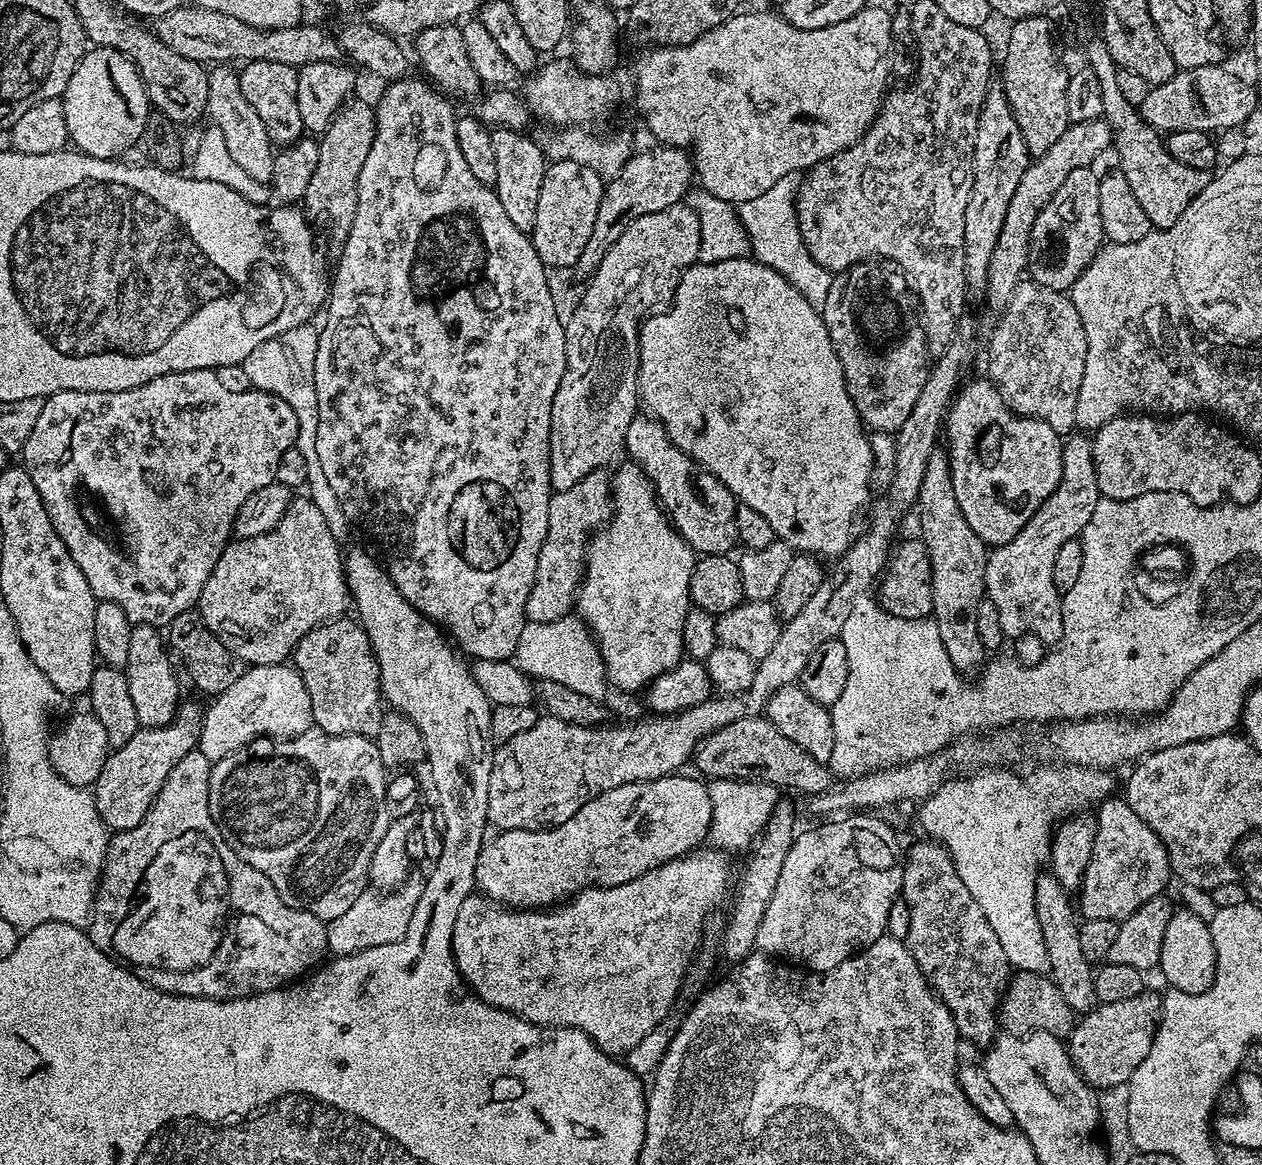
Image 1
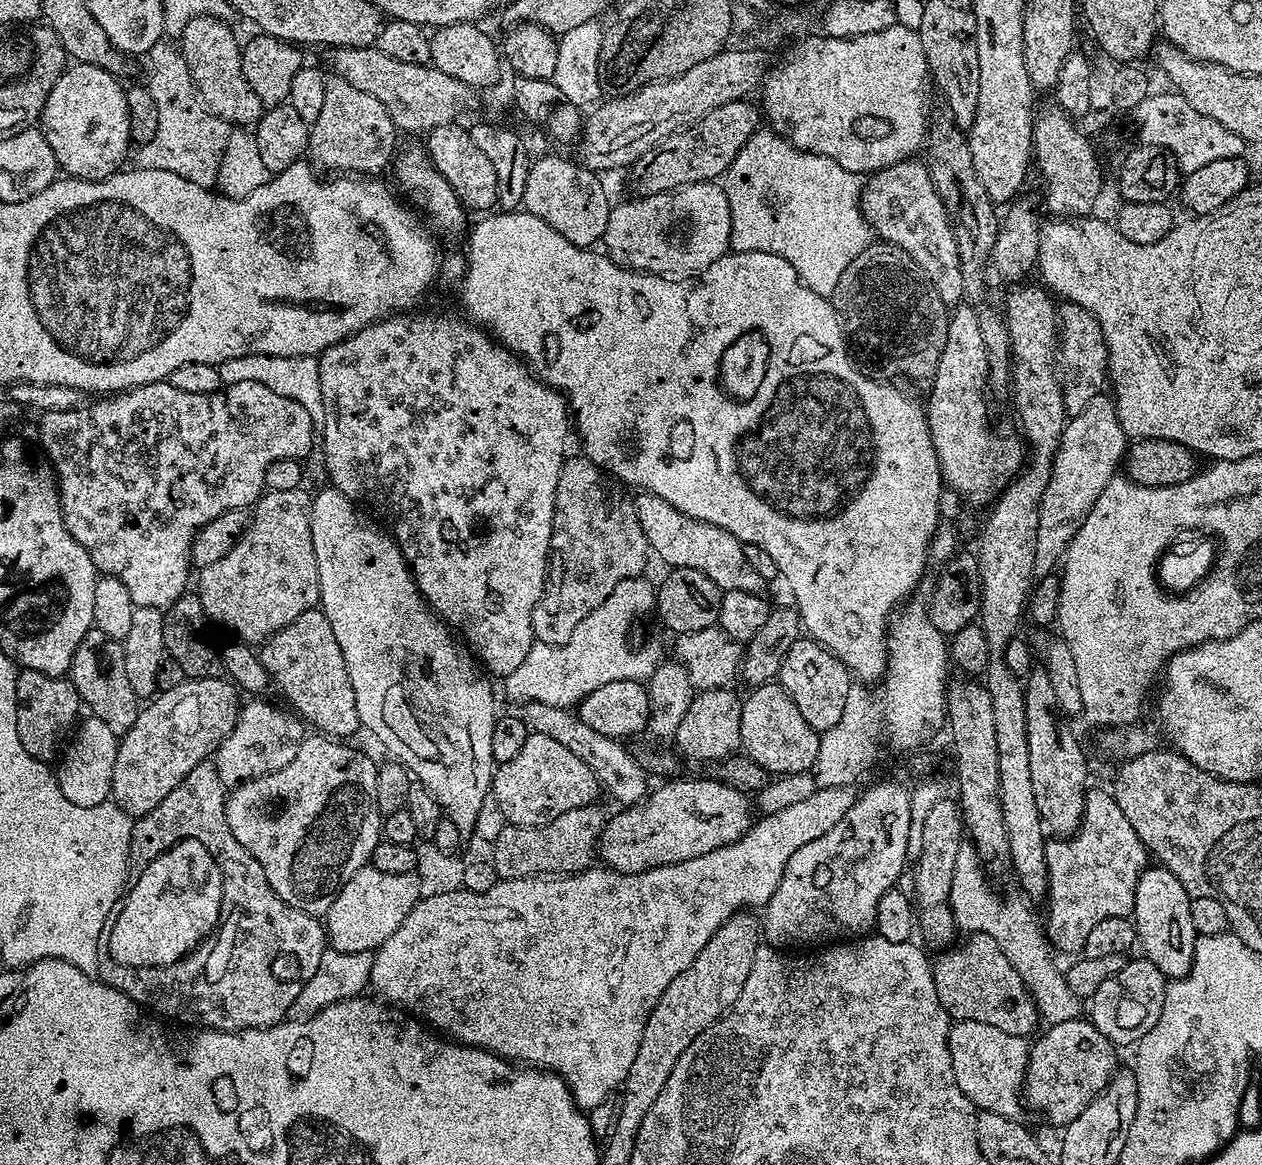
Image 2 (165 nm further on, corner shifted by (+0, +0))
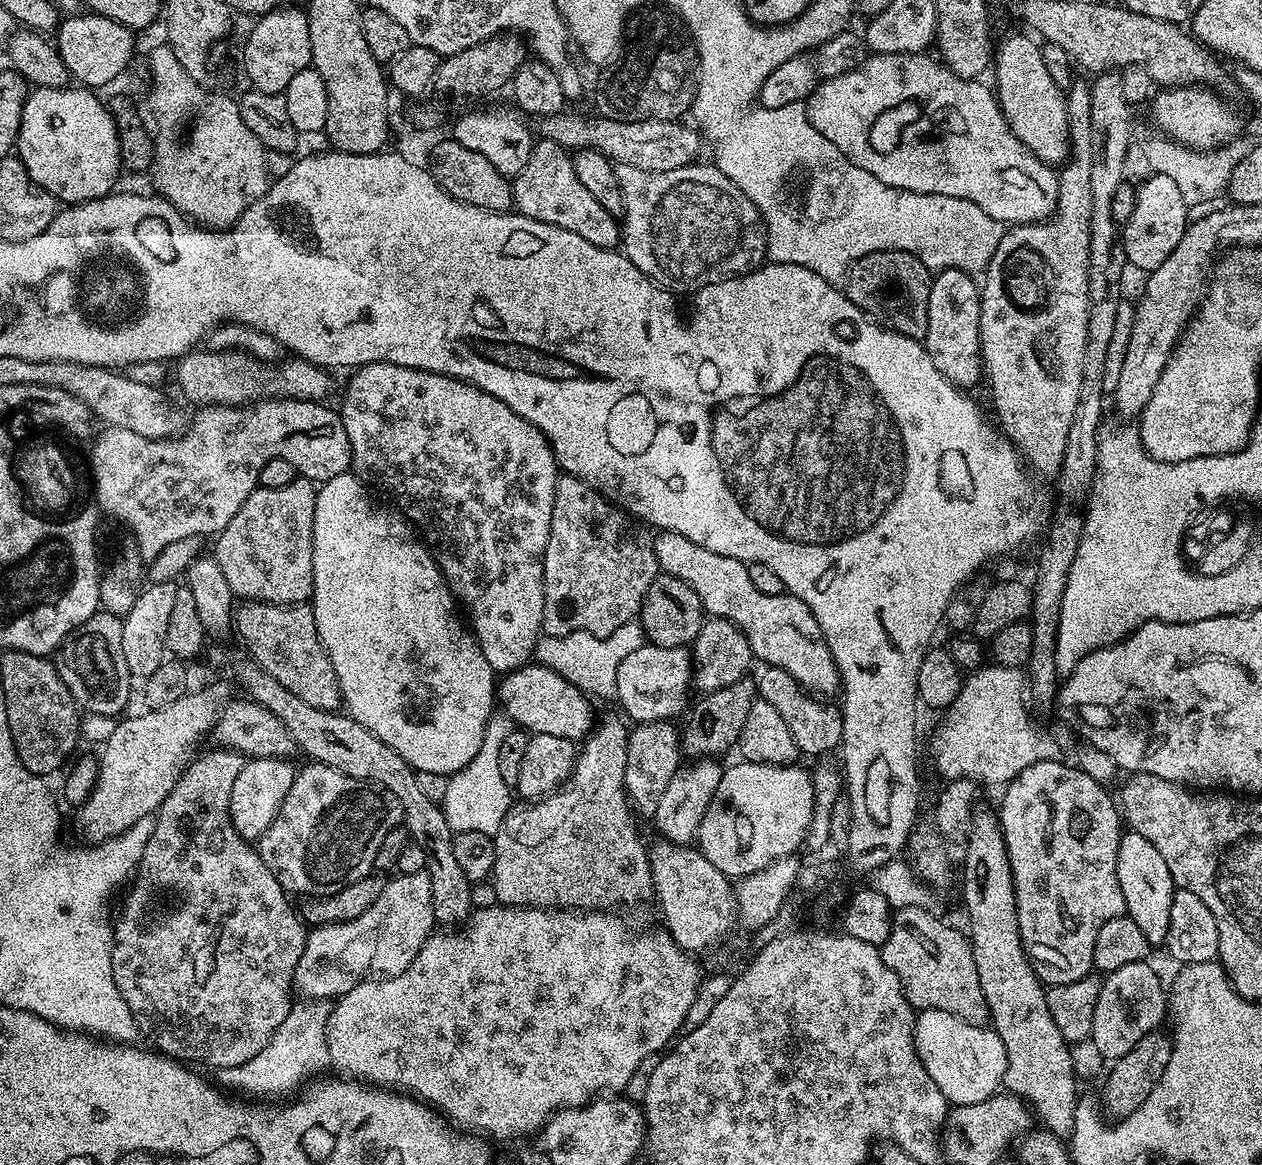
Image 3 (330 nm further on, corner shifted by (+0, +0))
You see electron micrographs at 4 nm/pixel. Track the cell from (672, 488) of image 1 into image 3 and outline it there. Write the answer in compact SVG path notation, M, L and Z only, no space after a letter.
M660 532L652 541L652 549L660 564L660 572L686 582L686 586L698 594L709 617L734 622L734 626L746 634L753 657L761 665L786 670L790 678L817 697L832 698L835 692L837 695L842 684L840 672L830 654L830 646L806 602L791 594L762 594L762 590L750 582L745 561L714 554L714 550L706 550L706 546L698 546L698 542L682 538L682 534Z

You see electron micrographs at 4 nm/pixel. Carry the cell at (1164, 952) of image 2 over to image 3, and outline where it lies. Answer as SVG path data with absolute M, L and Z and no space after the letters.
M1128 830L1120 837L1118 850L1118 886L1122 886L1124 911L1146 934L1149 945L1163 945L1170 926L1170 902L1177 886L1172 881L1166 858L1142 834Z

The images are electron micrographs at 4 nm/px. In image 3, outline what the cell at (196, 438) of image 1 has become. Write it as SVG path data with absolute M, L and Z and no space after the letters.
M265 398L236 406L210 404L201 407L196 417L191 417L182 436L167 440L142 438L142 434L134 434L134 430L105 427L104 433L91 441L90 483L99 511L113 516L132 531L129 532L131 539L136 541L136 549L144 562L158 558L170 542L191 536L207 538L208 535L219 534L230 518L238 514L242 502L246 502L258 487L262 466L266 466L266 462L274 462L274 458L286 458L286 462L296 468L297 477L313 482L338 478L338 474L351 469L352 451L350 438L346 438L346 426L342 426L339 411L328 406L315 400L287 398Z

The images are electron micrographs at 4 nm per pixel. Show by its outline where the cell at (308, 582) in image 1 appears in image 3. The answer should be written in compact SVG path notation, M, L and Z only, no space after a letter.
M297 478L279 490L256 487L242 502L238 514L215 537L214 555L222 566L222 578L230 586L233 597L241 601L258 600L261 604L302 604L312 595L314 586L314 502L317 485Z

